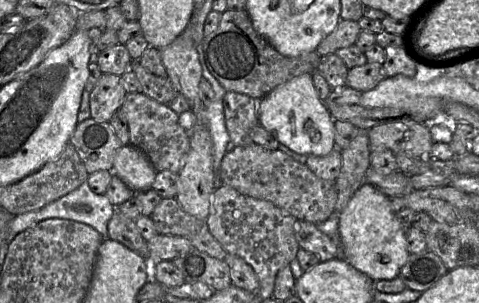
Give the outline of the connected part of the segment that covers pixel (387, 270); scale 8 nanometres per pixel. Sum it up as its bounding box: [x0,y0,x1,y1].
[339,182,410,281]

